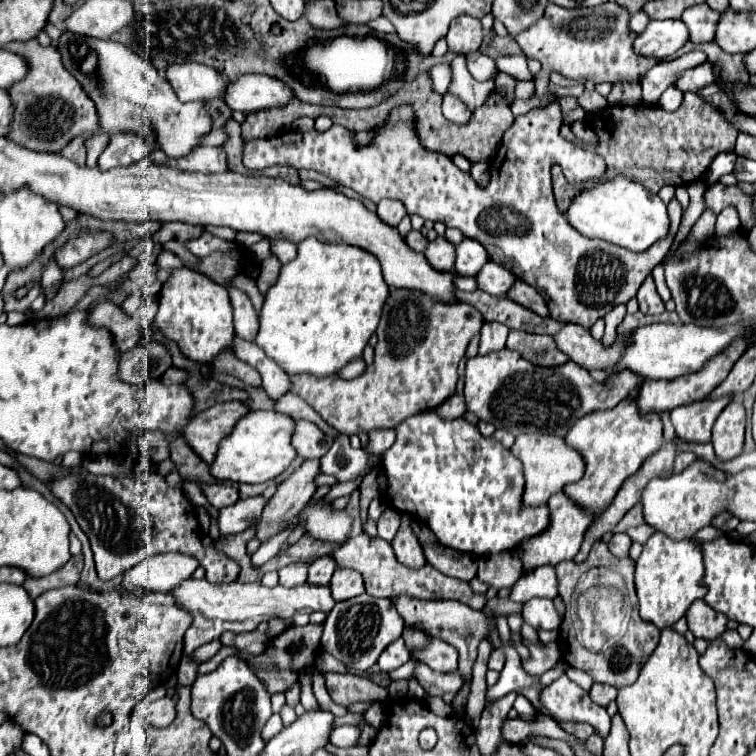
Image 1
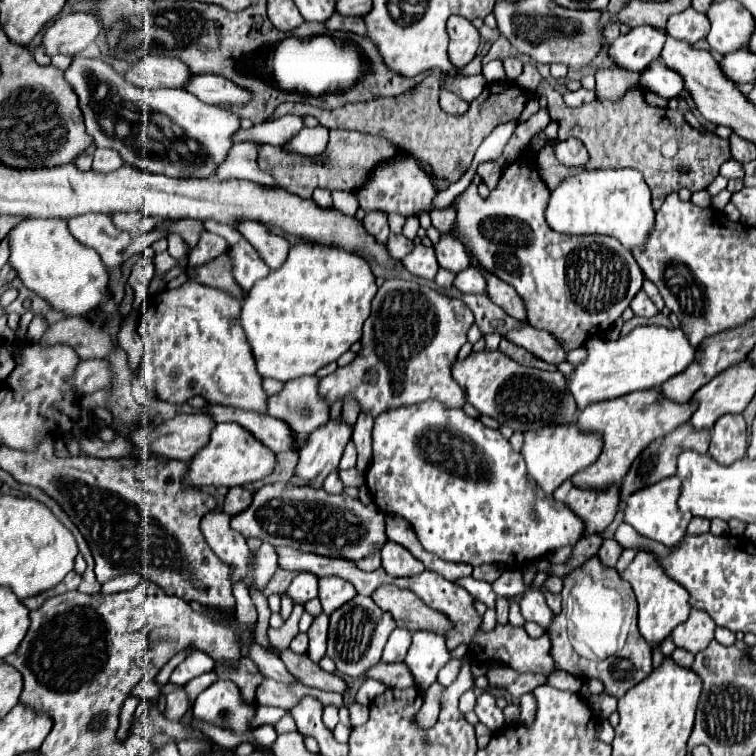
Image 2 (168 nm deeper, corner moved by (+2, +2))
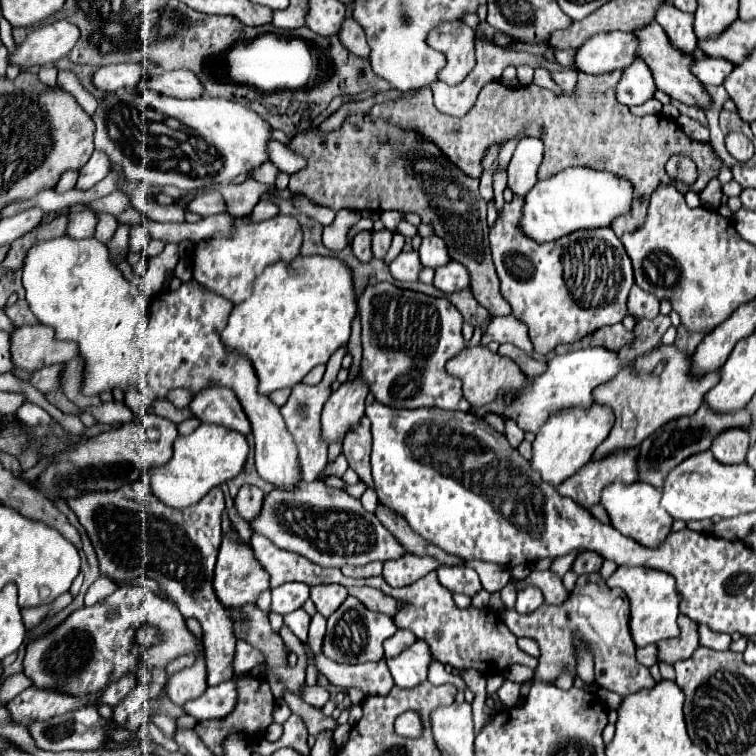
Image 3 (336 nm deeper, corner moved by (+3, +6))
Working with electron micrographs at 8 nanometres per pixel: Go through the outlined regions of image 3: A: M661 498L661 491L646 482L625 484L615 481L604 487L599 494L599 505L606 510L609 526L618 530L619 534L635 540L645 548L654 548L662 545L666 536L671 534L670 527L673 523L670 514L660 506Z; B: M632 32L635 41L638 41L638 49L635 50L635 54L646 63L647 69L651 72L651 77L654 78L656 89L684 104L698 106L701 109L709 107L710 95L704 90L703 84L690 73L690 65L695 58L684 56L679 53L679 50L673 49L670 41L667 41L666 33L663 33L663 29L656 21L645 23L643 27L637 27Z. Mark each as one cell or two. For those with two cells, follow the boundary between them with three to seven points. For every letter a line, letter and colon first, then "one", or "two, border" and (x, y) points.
A: one
B: one

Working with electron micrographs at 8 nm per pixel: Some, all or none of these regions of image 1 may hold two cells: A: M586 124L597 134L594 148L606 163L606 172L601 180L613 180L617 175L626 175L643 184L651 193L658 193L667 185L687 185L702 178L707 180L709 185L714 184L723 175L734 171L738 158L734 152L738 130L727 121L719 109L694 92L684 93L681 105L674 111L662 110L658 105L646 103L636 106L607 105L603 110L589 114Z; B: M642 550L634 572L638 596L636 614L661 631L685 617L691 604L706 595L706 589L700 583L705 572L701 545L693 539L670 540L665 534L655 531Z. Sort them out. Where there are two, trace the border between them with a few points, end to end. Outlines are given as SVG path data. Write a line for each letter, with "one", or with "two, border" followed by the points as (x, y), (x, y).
A: two, border (733, 151), (719, 153), (710, 163), (703, 178)
B: one

